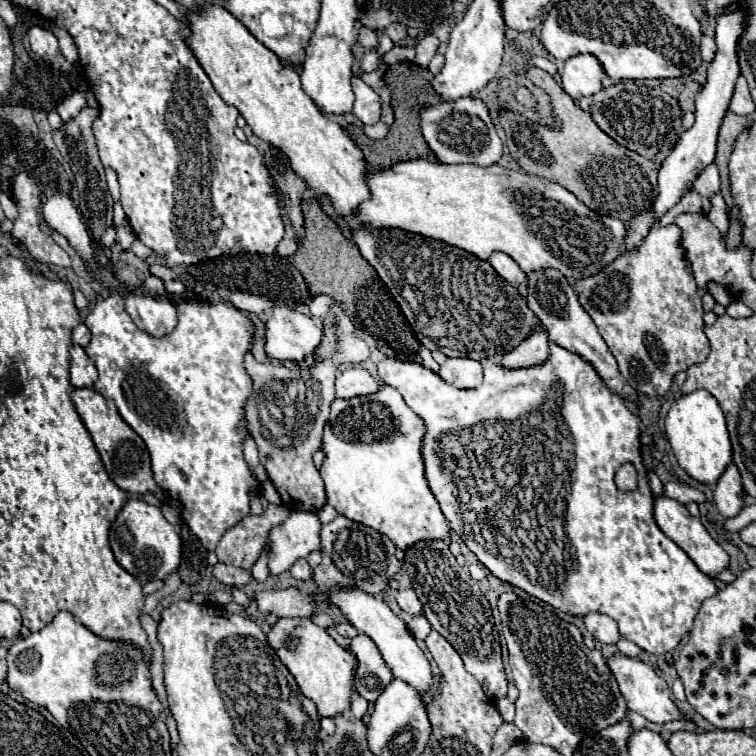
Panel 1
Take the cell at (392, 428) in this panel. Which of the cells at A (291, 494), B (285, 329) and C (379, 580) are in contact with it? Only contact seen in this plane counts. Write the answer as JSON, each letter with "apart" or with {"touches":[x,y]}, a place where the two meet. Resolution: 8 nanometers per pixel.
{"A":{"touches":[326,423]},"B":"apart","C":{"touches":[370,527]}}

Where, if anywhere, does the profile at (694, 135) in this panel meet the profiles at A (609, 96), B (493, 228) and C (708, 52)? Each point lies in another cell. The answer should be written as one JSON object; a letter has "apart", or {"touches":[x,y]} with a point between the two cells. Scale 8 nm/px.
{"A":{"touches":[676,143]},"B":{"touches":[626,235]},"C":{"touches":[716,46]}}

